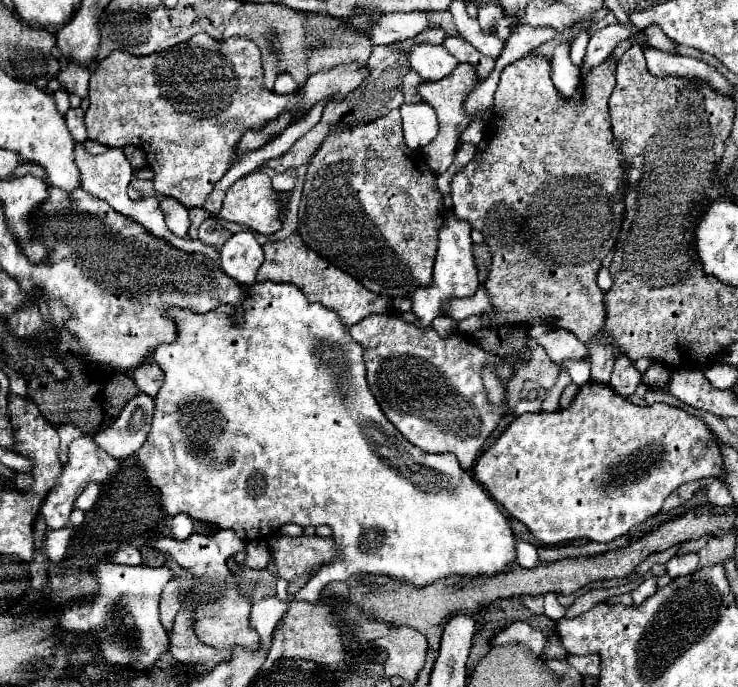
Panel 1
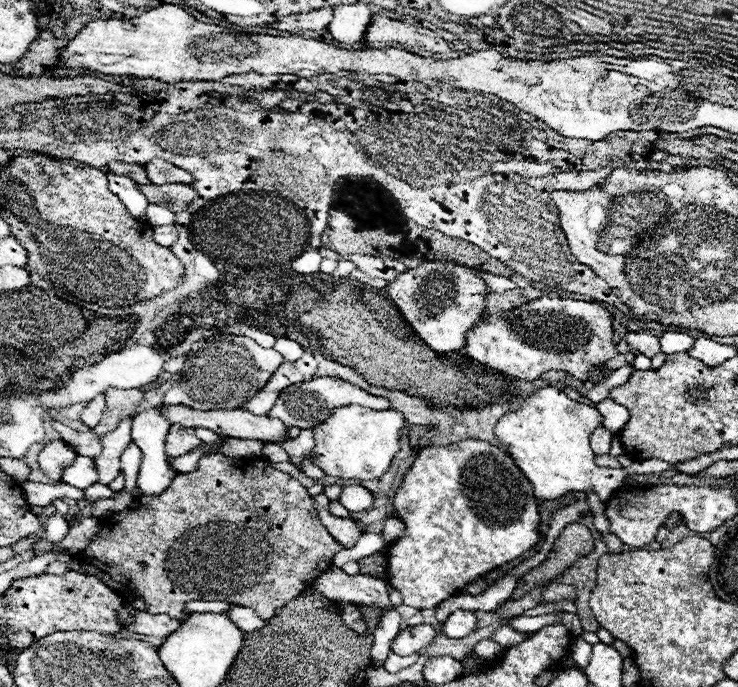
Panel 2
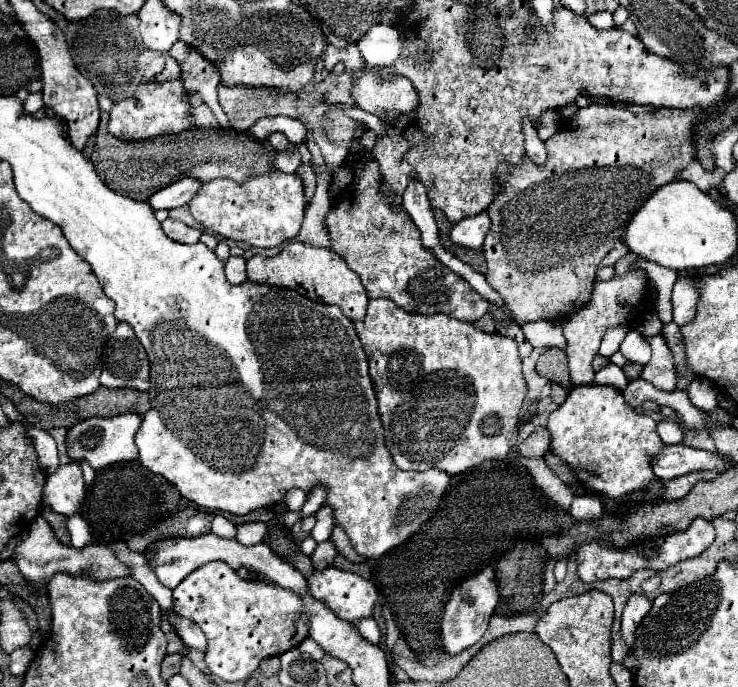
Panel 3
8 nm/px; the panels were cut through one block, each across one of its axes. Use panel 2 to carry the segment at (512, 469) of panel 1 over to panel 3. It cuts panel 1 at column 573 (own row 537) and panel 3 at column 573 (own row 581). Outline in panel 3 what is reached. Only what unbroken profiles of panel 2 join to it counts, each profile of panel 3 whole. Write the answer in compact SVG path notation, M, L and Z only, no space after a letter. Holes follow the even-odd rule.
M574 386L562 406L548 416L550 452L564 460L574 476L594 494L610 500L644 490L656 480L652 458L664 448L650 416L630 408L614 386Z

